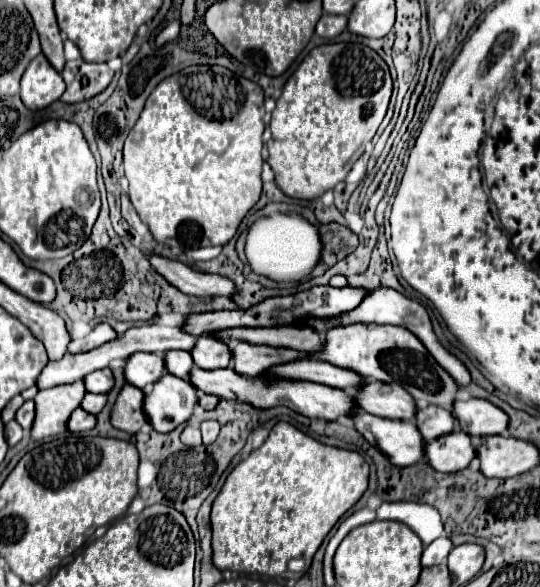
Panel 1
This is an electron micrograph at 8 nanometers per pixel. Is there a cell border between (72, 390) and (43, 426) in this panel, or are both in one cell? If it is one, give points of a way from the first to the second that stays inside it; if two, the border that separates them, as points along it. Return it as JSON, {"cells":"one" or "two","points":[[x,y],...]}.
{"cells":"one","points":[[63,392]]}

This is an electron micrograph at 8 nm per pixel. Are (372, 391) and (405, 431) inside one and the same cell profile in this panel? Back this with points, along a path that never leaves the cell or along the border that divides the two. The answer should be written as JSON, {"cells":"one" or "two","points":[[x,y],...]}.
{"cells":"two","points":[[357,409],[365,410],[366,412],[373,414],[374,416],[379,416],[380,418],[385,419],[411,421],[415,420]]}

